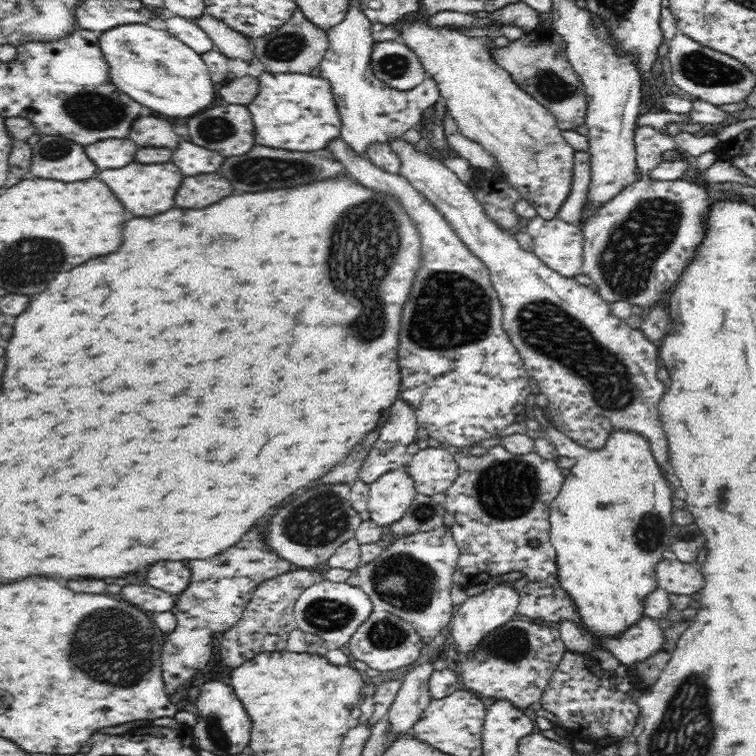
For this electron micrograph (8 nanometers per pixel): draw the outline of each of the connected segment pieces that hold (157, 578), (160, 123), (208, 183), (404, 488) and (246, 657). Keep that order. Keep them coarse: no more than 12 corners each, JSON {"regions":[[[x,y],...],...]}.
{"regions":[[[182,562],[148,568],[148,584],[178,596],[190,586]],[[145,115],[129,139],[139,147],[176,148],[172,124]],[[220,174],[184,178],[176,206],[206,208],[232,194]],[[405,466],[370,485],[377,526],[397,523],[417,492]],[[298,569],[261,582],[222,634],[232,669],[284,651],[294,607],[324,578]]]}

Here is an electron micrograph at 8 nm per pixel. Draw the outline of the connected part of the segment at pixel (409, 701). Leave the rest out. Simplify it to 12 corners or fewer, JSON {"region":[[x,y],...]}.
{"region":[[434,660],[409,669],[386,718],[390,742],[408,734],[432,700]]}

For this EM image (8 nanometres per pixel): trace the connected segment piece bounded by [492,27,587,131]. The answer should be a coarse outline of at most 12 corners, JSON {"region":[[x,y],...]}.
{"region":[[549,27],[524,32],[494,60],[560,130],[585,124],[586,93]]}

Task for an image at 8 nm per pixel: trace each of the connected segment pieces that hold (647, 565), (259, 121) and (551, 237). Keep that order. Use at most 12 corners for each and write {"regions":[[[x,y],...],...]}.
{"regions":[[[614,432],[551,502],[556,575],[590,655],[644,616],[672,490]],[[259,76],[256,142],[298,152],[341,136],[331,84]],[[523,222],[532,252],[566,278],[583,274],[578,224]]]}

